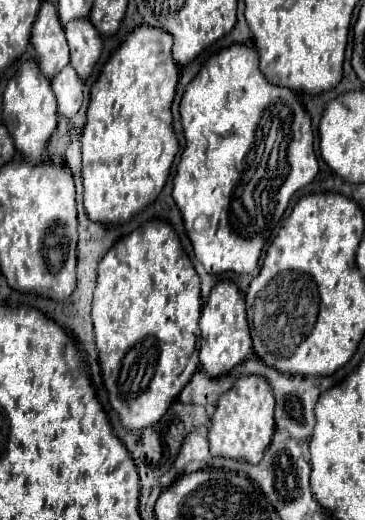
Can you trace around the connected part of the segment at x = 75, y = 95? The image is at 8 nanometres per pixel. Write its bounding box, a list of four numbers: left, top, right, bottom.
[52,64,84,118]

